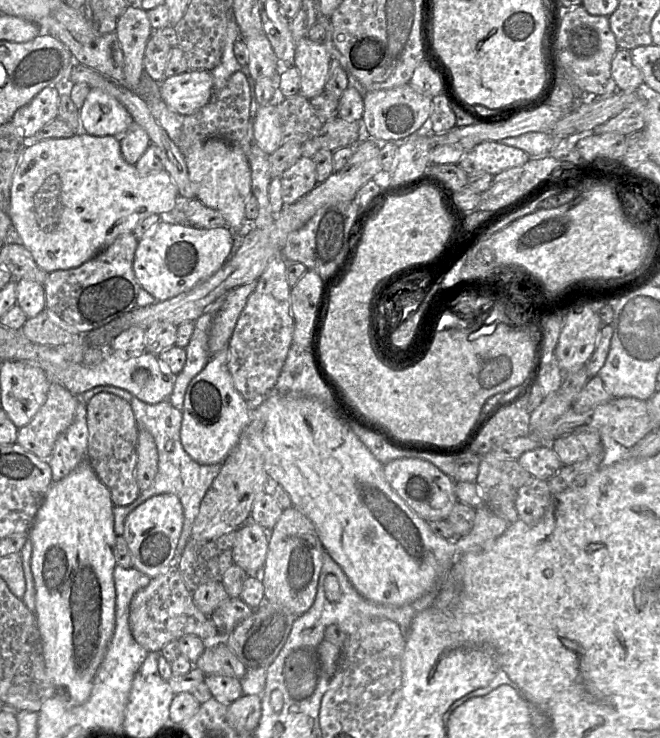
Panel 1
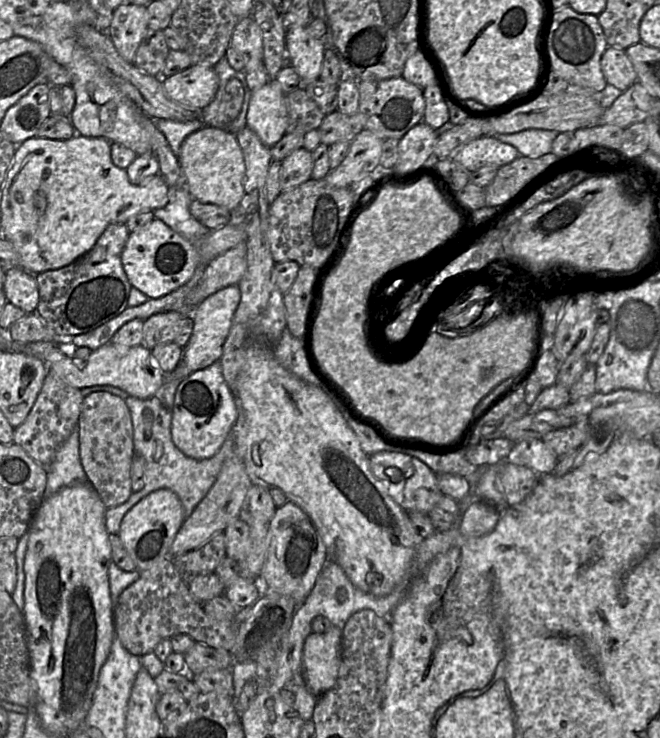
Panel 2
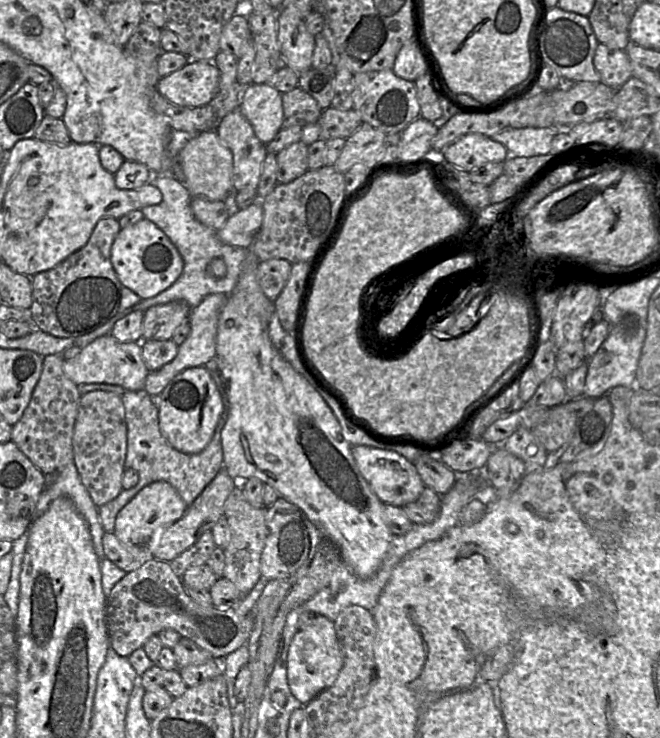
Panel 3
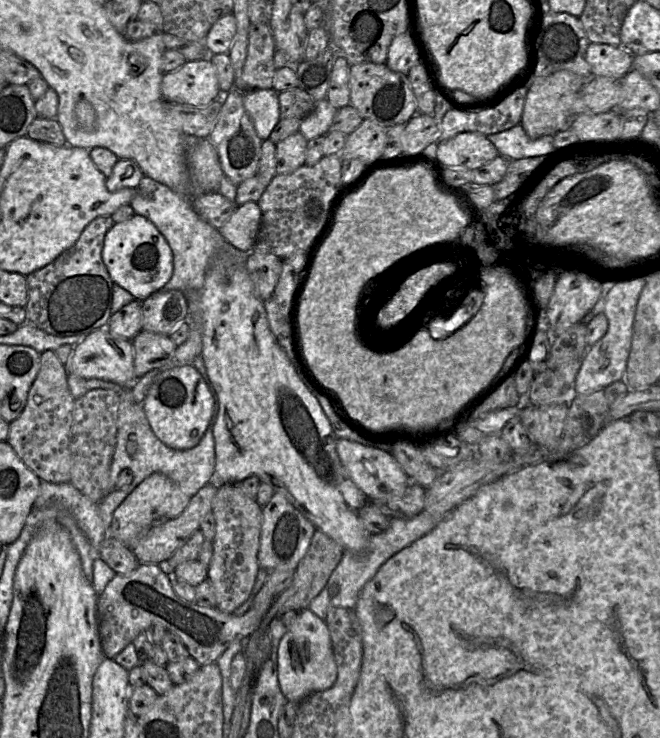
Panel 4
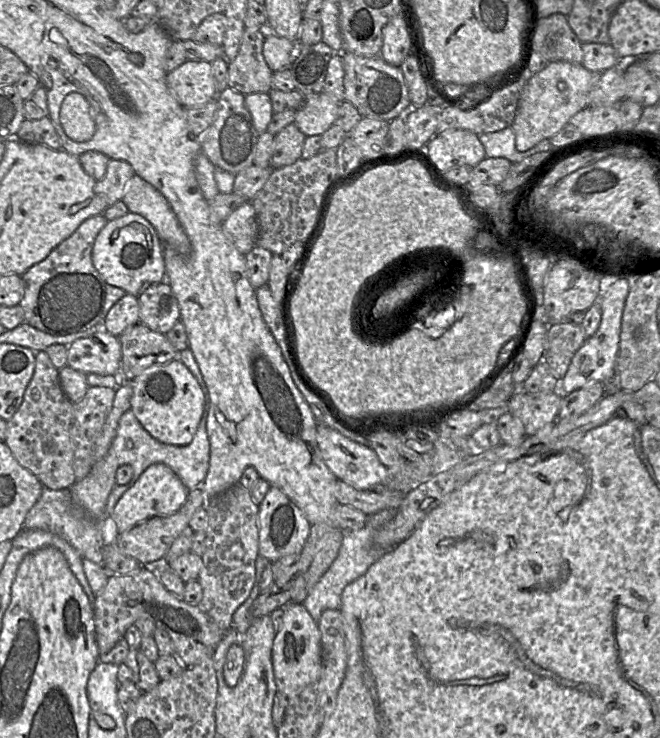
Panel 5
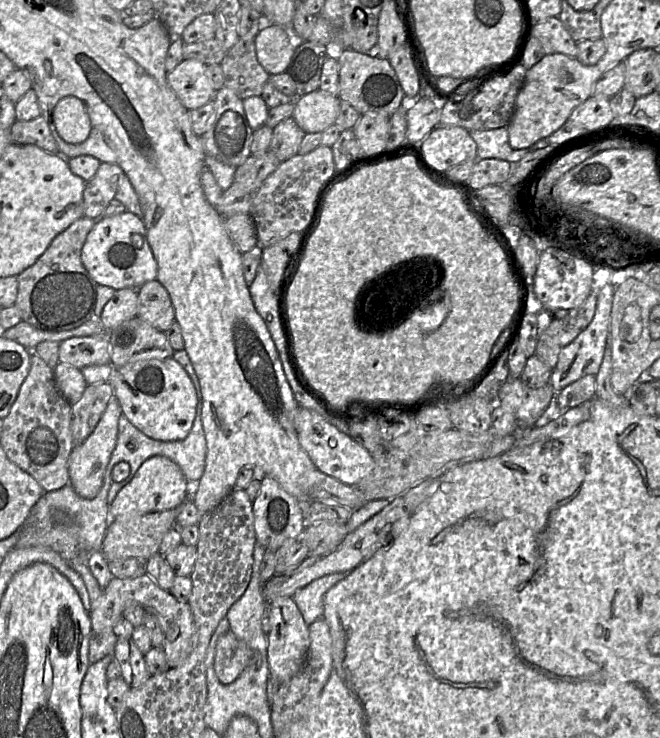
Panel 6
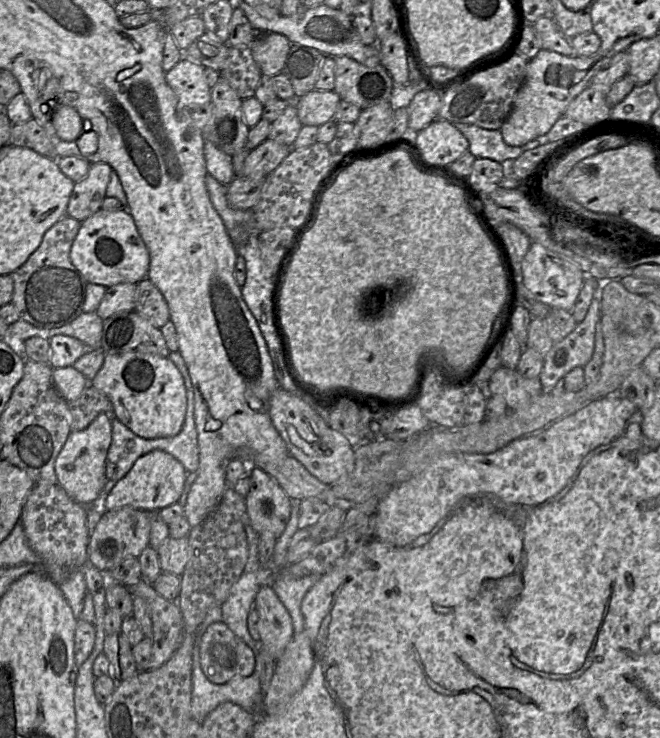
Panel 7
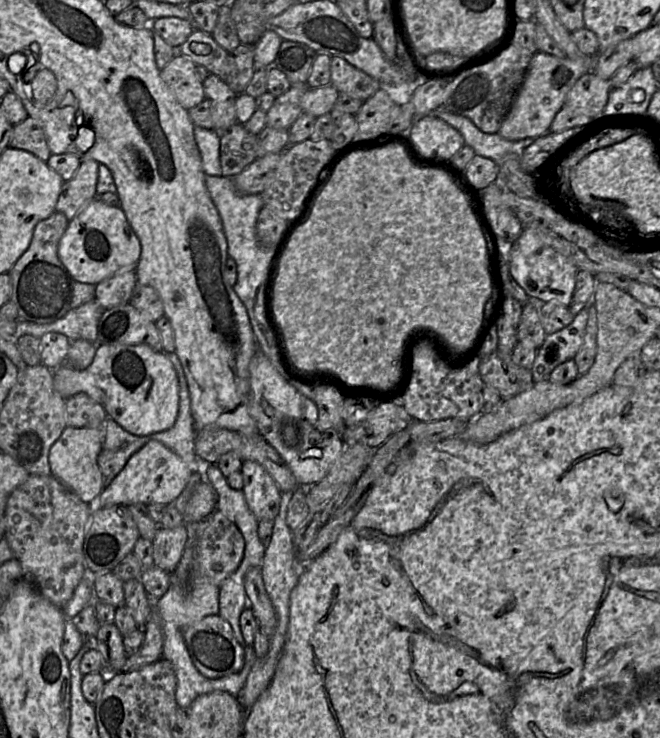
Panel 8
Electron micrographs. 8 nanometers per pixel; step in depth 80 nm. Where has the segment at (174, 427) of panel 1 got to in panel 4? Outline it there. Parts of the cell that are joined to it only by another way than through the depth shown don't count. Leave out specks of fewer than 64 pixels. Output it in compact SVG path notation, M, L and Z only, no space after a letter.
M125 389L120 394L120 405L117 422L117 438L114 455L110 469L110 480L112 485L116 485L119 474L124 469L130 469L133 472L133 481L129 485L130 490L134 490L144 479L153 473L161 473L175 482L179 488L190 498L194 496L201 488L210 483L215 469L215 441L213 436L213 427L217 419L218 403L213 411L209 426L197 446L188 450L175 450L162 443L154 434L149 421L145 415L143 405L135 401L130 389Z

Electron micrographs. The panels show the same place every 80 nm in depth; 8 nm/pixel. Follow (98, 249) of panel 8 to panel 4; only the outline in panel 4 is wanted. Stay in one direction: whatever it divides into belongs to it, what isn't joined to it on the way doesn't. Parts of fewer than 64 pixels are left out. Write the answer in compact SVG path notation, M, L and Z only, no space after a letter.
M134 214L125 222L115 223L107 232L104 238L102 260L112 281L139 301L145 300L162 289L173 274L173 254L167 241L151 221L138 214Z

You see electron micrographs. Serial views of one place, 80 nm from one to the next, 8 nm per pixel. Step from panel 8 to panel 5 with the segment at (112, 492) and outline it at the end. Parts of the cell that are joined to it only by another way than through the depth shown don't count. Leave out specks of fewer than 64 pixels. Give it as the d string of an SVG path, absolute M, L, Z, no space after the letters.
M160 463L153 464L122 495L110 517L116 523L118 532L122 533L149 518L176 513L185 504L189 491L168 466Z

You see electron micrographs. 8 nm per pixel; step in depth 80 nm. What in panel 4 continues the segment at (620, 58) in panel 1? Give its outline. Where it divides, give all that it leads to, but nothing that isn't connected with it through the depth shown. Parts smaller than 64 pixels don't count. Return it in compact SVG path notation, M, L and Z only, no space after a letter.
M590 43L586 59L593 76L621 80L631 69L634 55L623 46Z

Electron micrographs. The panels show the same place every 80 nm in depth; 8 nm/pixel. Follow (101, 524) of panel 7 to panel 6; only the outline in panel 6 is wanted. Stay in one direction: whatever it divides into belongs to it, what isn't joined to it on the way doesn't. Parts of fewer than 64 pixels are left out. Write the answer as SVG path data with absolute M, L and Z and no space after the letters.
M179 507L144 515L122 515L116 519L111 519L100 551L107 561L136 558L144 563L145 560L159 552L165 534L176 525L178 514Z

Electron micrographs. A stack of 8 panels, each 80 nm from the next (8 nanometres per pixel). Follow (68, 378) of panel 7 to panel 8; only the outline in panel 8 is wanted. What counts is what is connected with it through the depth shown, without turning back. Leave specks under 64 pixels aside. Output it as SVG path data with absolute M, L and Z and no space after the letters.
M99 344L91 365L83 371L66 368L57 370L55 386L64 397L85 393L103 406L108 417L136 436L147 436L171 429L179 411L179 381L176 371L166 353L156 352L147 345Z

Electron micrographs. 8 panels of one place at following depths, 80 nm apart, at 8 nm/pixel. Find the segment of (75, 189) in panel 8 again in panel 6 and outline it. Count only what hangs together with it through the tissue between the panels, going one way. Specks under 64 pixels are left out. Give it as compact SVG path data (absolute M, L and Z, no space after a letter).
M102 162L96 174L86 182L83 191L83 217L98 219L111 200L115 199L124 171L116 164Z

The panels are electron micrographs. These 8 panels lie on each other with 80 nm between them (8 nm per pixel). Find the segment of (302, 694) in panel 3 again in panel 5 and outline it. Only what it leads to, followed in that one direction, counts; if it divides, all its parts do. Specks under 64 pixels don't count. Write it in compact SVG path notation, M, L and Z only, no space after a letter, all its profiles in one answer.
M290 601L281 609L283 614L273 642L272 663L278 691L286 697L290 697L320 678L322 672L321 632L317 621L314 620L303 604Z

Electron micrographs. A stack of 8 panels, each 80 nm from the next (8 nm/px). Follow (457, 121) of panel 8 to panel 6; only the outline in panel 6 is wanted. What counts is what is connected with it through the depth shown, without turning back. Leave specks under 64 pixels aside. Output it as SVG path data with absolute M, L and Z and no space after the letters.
M507 127L490 130L468 130L477 145L478 159L501 159L509 163L517 163L528 153L547 147L545 139L523 149L513 149L509 144Z

